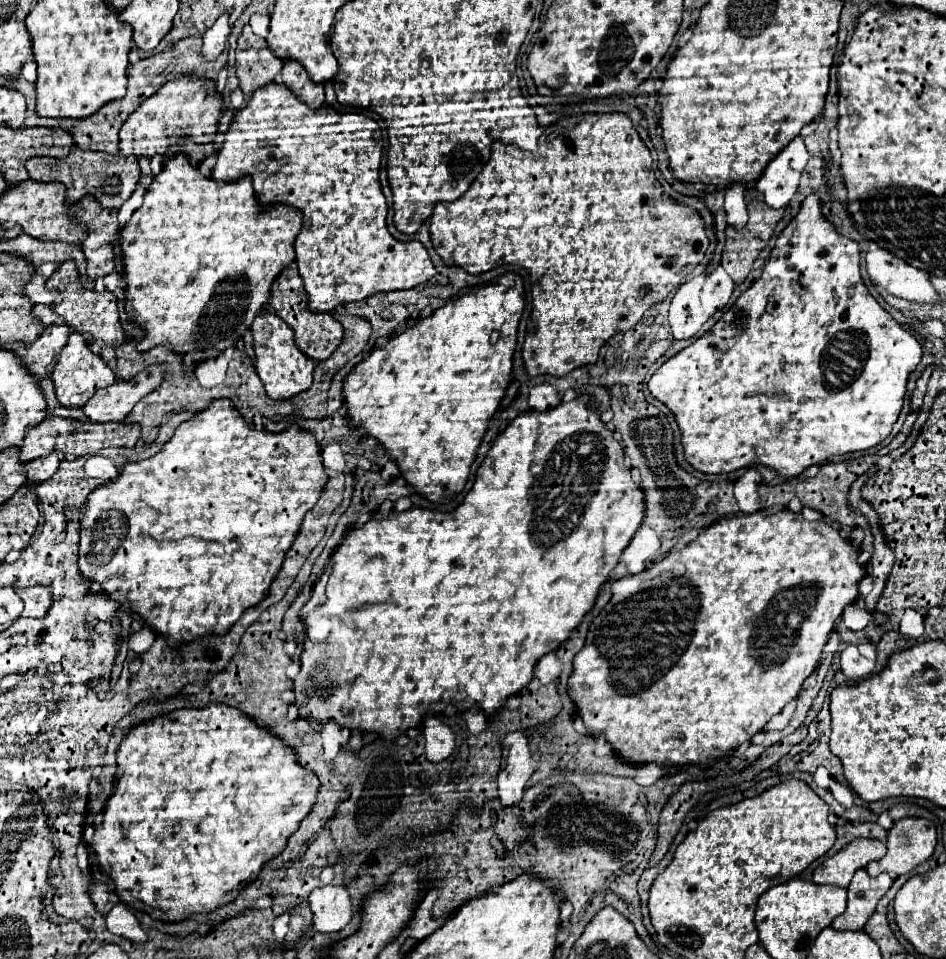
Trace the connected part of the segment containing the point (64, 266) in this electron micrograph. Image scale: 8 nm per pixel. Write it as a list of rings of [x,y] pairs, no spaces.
[[[66,260],[58,266],[58,270],[52,274],[52,278],[48,280],[48,288],[58,288],[60,296],[54,302],[54,310],[66,320],[68,326],[72,326],[76,332],[82,332],[86,336],[86,342],[90,344],[90,348],[96,352],[96,348],[108,346],[108,344],[118,344],[124,340],[124,328],[120,324],[118,318],[118,300],[114,296],[114,292],[96,292],[96,290],[86,290],[80,286],[80,274],[76,270],[74,260]]]

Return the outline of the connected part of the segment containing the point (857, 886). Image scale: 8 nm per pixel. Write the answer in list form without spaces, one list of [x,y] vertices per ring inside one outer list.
[[[856,870],[850,886],[848,886],[848,906],[846,912],[840,914],[834,922],[834,930],[862,930],[864,924],[874,914],[876,904],[886,894],[890,884],[894,882],[894,876],[890,874],[878,874],[868,876],[866,870]]]

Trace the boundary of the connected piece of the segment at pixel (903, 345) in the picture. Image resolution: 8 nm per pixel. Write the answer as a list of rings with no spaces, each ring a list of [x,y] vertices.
[[[810,194],[796,218],[790,220],[790,224],[782,230],[782,234],[776,240],[776,246],[770,252],[770,258],[766,260],[762,268],[762,276],[752,282],[752,286],[738,296],[734,306],[726,310],[726,314],[698,340],[694,340],[690,346],[680,350],[676,356],[668,358],[650,378],[648,388],[654,398],[658,398],[662,404],[666,404],[680,426],[682,432],[682,444],[688,462],[706,474],[720,474],[720,472],[732,472],[744,466],[764,464],[774,468],[778,474],[784,474],[788,478],[794,478],[802,474],[808,466],[824,462],[832,454],[846,454],[846,452],[858,452],[868,450],[876,444],[880,444],[890,432],[892,426],[902,410],[904,404],[904,392],[906,382],[912,370],[922,360],[922,346],[918,340],[906,332],[868,292],[868,288],[862,282],[860,276],[860,246],[850,240],[848,236],[840,234],[836,226],[822,214],[822,202],[816,194]]]

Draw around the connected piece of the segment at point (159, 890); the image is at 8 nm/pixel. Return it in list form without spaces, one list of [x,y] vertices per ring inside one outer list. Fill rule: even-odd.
[[[208,704],[202,708],[182,708],[170,714],[170,720],[162,718],[150,718],[146,722],[140,722],[128,730],[124,740],[120,742],[118,748],[118,772],[116,772],[116,784],[114,792],[106,802],[104,810],[104,820],[96,826],[92,842],[94,842],[94,852],[98,854],[98,864],[104,872],[108,872],[116,884],[116,894],[122,902],[128,904],[128,896],[134,900],[140,900],[152,908],[160,908],[162,914],[152,914],[158,920],[174,922],[174,920],[184,920],[192,912],[210,912],[216,910],[218,906],[224,906],[232,902],[242,886],[258,876],[262,870],[264,862],[270,858],[278,856],[288,838],[298,830],[300,822],[310,814],[310,810],[316,804],[320,780],[314,772],[306,770],[298,758],[296,752],[272,732],[268,726],[260,726],[254,722],[254,718],[248,718],[246,714],[240,714],[240,710],[232,706],[220,704]]]

